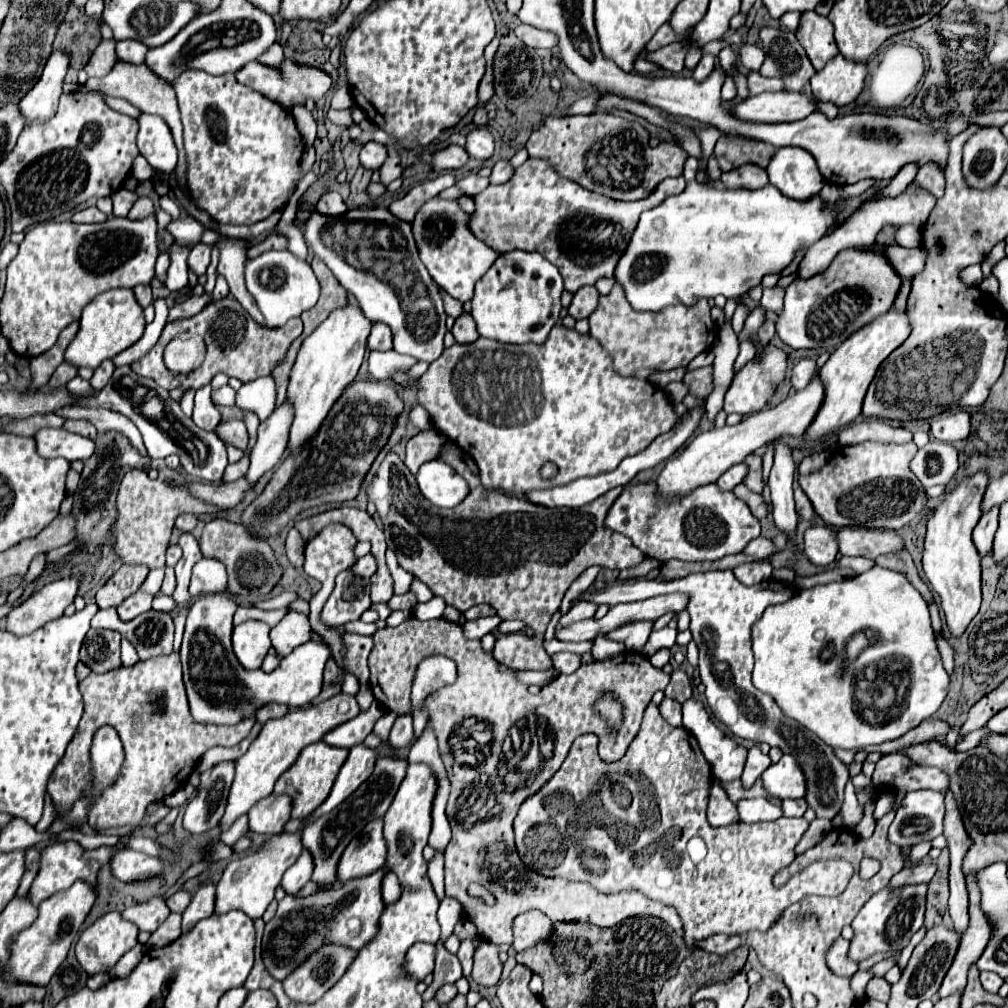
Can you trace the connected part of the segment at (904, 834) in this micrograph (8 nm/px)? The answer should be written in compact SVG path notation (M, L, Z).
M937 791L907 793L907 803L901 803L889 827L889 841L905 851L921 841L931 841L943 833L945 795Z

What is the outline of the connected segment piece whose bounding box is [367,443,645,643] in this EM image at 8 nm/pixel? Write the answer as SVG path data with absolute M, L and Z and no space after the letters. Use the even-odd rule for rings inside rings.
M449 443L445 451L449 455L449 463L459 471L459 475L463 475L463 479L469 483L471 489L467 499L459 507L437 509L435 505L431 505L429 509L427 499L423 499L419 493L415 477L409 473L405 463L395 453L389 453L385 457L367 493L369 499L375 501L377 511L383 519L387 547L395 551L399 563L407 571L411 571L419 581L423 581L437 597L443 597L447 605L459 611L467 611L473 605L487 603L497 611L501 619L523 619L531 629L535 629L537 643L541 643L545 627L551 621L553 613L559 609L565 591L569 589L573 579L577 579L587 567L599 565L623 571L639 565L645 559L641 551L631 543L631 539L619 533L611 533L609 529L603 529L605 515L619 497L621 489L611 489L593 503L577 509L535 507L525 499L505 495L501 491L483 491L479 477L471 473L465 461L461 459L459 447Z

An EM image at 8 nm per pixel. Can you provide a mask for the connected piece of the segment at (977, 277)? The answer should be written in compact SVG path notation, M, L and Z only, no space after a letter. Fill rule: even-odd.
M971 265L967 269L961 271L961 277L965 283L969 285L979 285L983 281L983 271L981 271L981 265Z

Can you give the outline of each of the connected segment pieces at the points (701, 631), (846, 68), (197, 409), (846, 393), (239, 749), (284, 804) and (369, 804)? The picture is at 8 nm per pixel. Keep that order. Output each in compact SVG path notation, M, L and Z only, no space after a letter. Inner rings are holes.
M707 571L707 573L693 573L685 579L675 579L669 583L661 583L661 581L625 581L625 583L615 583L603 591L593 591L593 593L585 593L581 597L581 601L591 601L591 603L605 603L609 607L615 607L619 603L633 603L633 601L643 601L649 597L657 597L657 595L665 595L665 593L687 593L689 595L689 605L687 611L691 615L691 627L689 631L693 633L693 641L699 647L699 673L701 673L701 681L707 687L705 689L705 697L707 697L707 705L711 707L713 715L717 717L717 721L721 721L723 725L727 725L737 737L741 739L749 739L755 743L769 743L771 747L779 747L783 753L793 755L801 767L803 773L807 777L807 803L815 809L817 817L825 817L825 819L833 819L833 815L839 813L841 803L843 803L843 789L845 783L849 781L849 771L847 767L833 755L833 749L823 743L817 735L813 735L811 731L803 729L799 723L795 723L793 719L785 717L785 713L781 711L781 707L775 703L775 699L771 699L771 695L759 691L753 687L751 683L751 671L753 671L753 651L751 651L751 627L755 621L759 621L759 617L763 615L763 611L769 605L777 605L777 603L785 603L787 599L791 599L791 595L795 593L795 587L790 584L781 583L772 579L762 581L759 584L745 587L741 585L731 571ZM743 701L755 701L755 709L757 711L761 707L759 713L751 713L751 705L743 705Z
M835 55L829 63L811 77L813 97L819 101L831 101L837 107L849 105L863 91L867 77L867 65Z
M211 385L199 387L195 391L195 407L193 407L193 417L191 419L197 427L201 427L205 431L213 431L219 425L221 415L211 401Z
M889 311L889 313L881 315L879 319L873 319L871 323L867 323L867 327L861 327L859 331L855 331L831 353L829 361L823 365L823 369L819 373L825 383L825 401L823 401L815 421L811 423L811 427L805 433L807 441L819 439L821 435L825 435L829 431L839 431L857 419L857 415L861 413L861 403L867 393L867 387L873 381L879 365L883 363L883 359L887 359L887 355L891 351L895 351L909 337L909 333L911 333L911 329L909 329L907 315Z
M255 723L253 729L251 729L251 733L249 733L239 745L235 745L235 747L229 747L229 749L225 749L225 747L213 747L213 749L209 749L209 751L201 757L201 761L199 761L199 765L197 765L197 771L203 773L203 771L207 771L207 769L211 769L211 767L215 767L215 765L219 765L219 763L223 763L223 761L237 761L237 759L249 749L249 745L253 743L253 739L259 735L261 727L263 727L263 725Z
M269 795L261 799L247 813L249 829L265 835L283 833L283 827L291 817L291 803L293 799L289 795Z
M381 757L375 765L373 775L349 797L345 799L339 807L329 811L327 815L321 815L321 819L313 821L303 829L303 847L313 855L313 875L311 881L315 881L319 887L317 889L329 889L337 879L335 879L335 867L347 847L347 843L373 819L383 817L405 777L407 761L401 757Z

